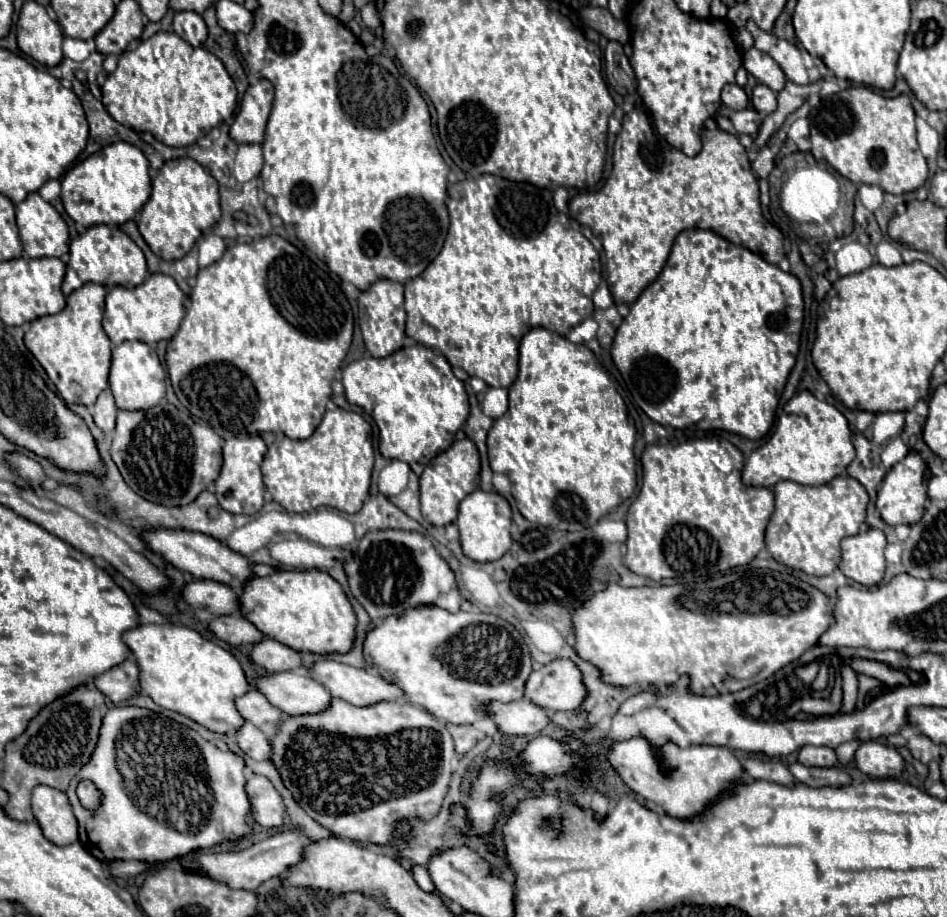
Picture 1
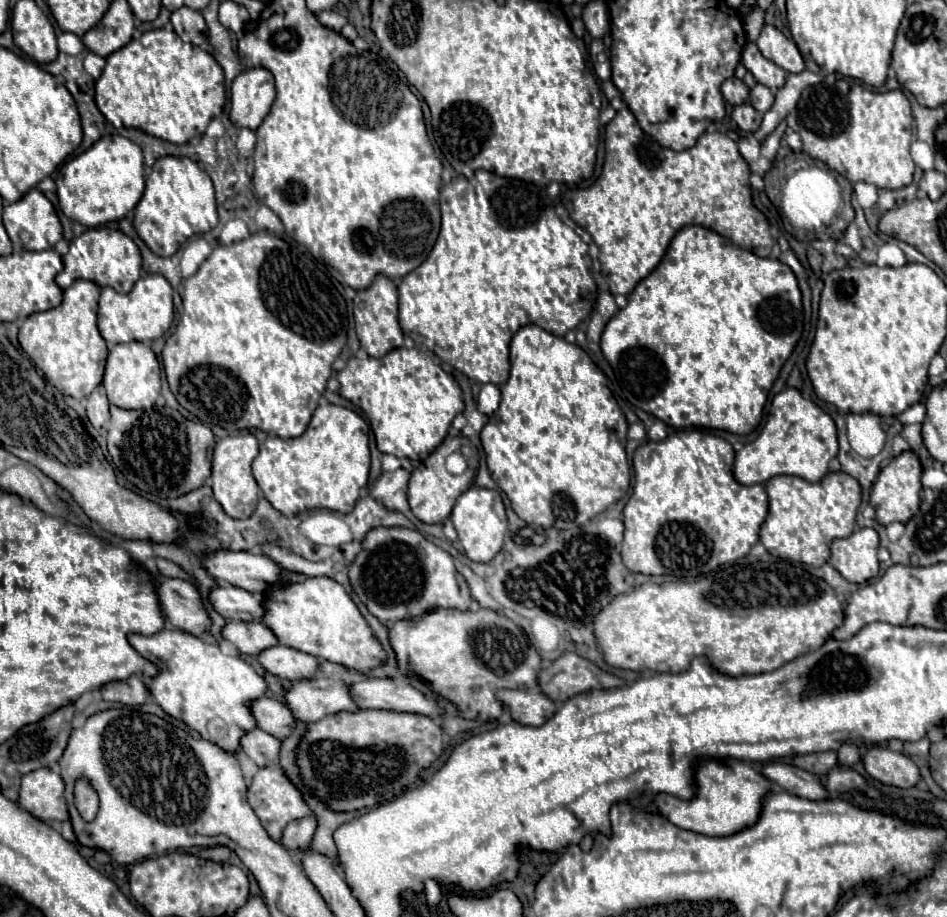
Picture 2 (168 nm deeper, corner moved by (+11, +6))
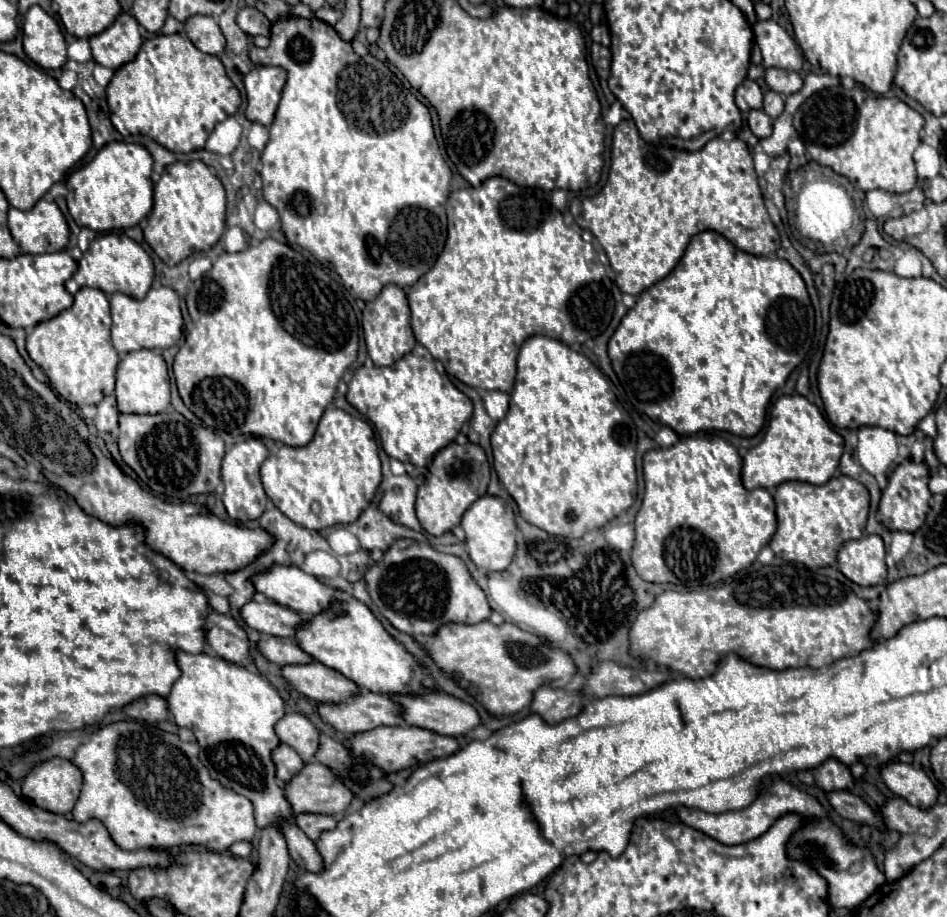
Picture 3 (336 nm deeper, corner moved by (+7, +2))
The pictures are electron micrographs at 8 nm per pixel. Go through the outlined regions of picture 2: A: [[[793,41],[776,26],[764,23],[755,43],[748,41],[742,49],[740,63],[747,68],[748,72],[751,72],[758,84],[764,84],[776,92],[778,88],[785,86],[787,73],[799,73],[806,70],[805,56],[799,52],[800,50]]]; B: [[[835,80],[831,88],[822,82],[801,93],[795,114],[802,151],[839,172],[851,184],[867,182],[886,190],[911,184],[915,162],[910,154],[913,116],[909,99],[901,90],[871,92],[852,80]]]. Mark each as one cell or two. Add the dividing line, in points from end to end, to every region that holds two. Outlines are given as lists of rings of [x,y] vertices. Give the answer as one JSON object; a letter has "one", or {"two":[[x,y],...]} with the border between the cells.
{"A":{"two":[[754,43],[767,59],[770,59],[788,72]]},"B":"one"}

